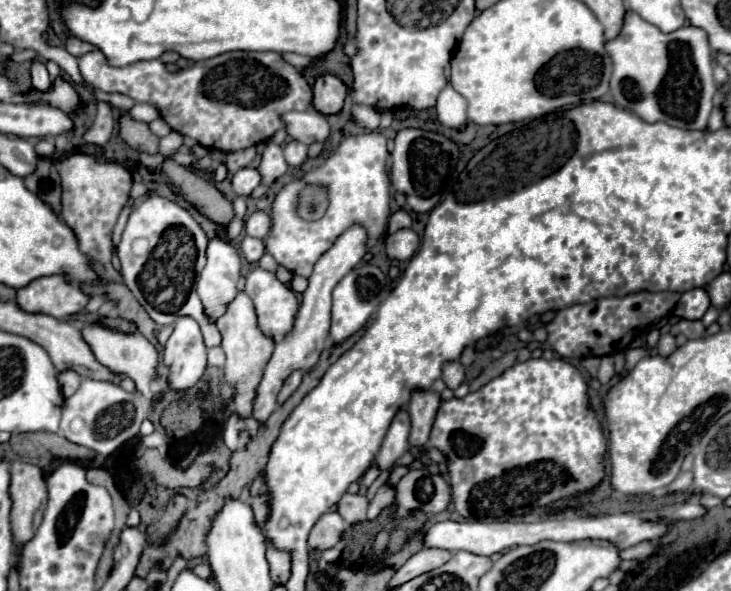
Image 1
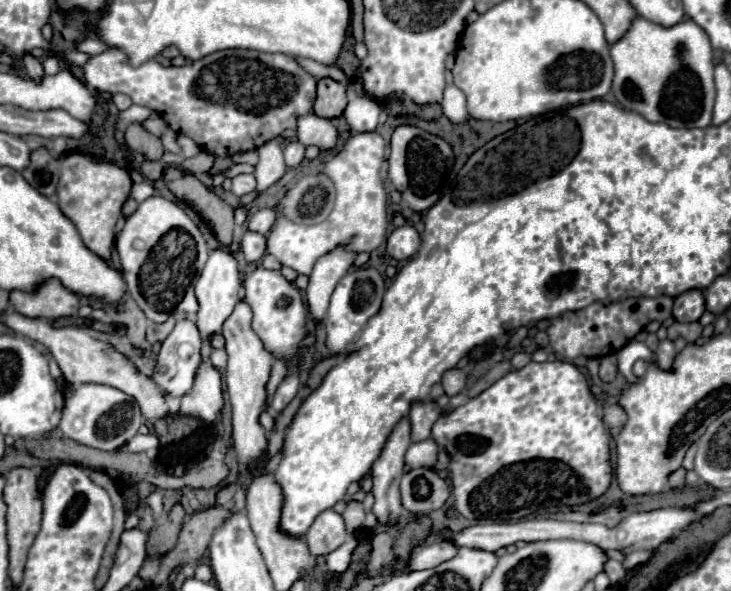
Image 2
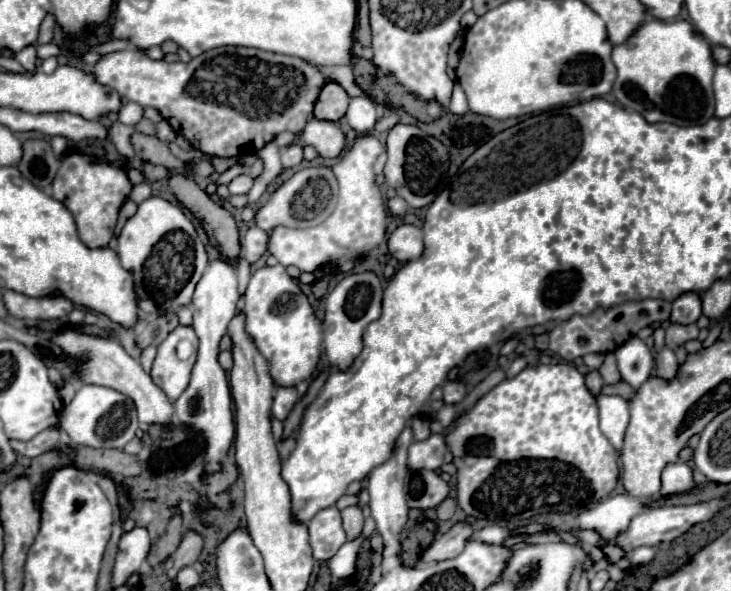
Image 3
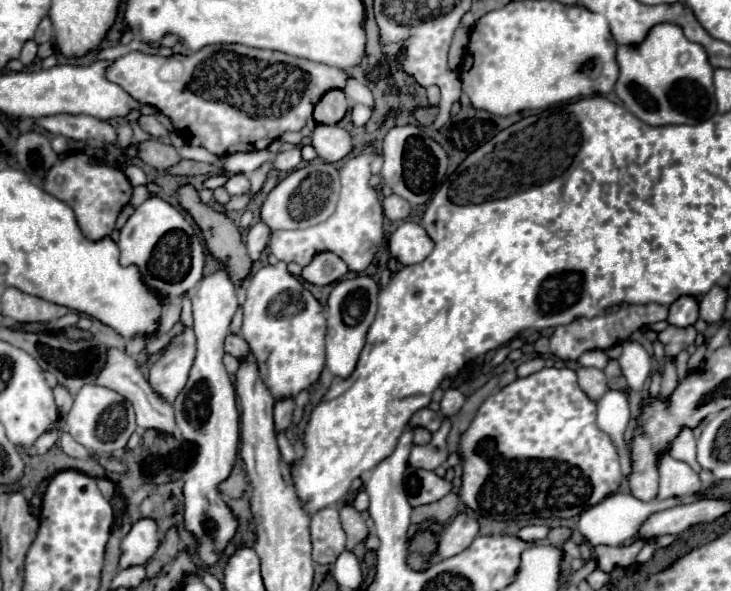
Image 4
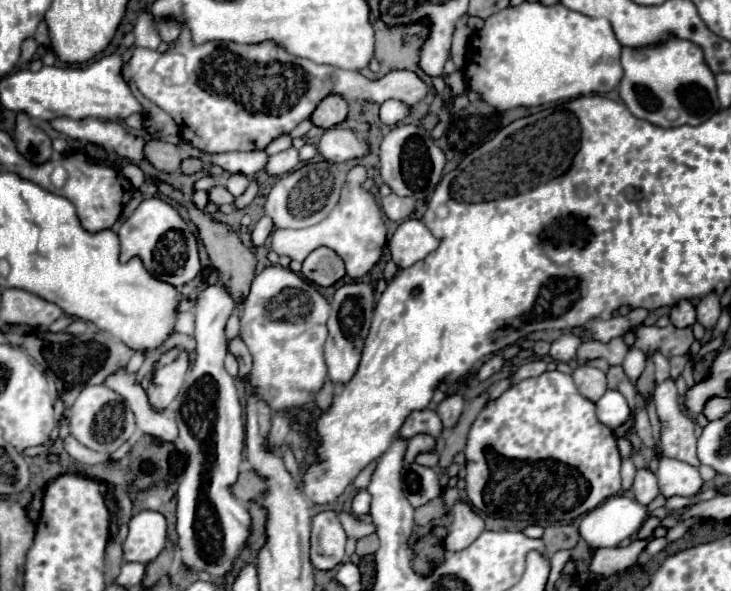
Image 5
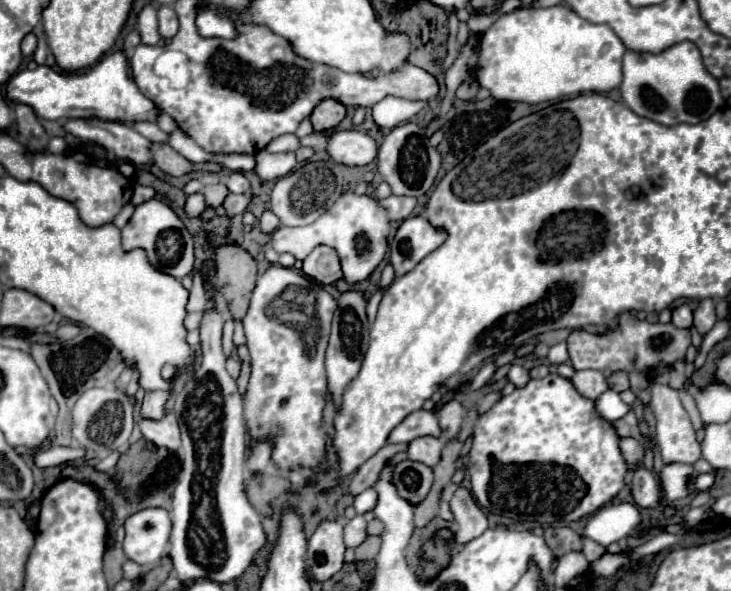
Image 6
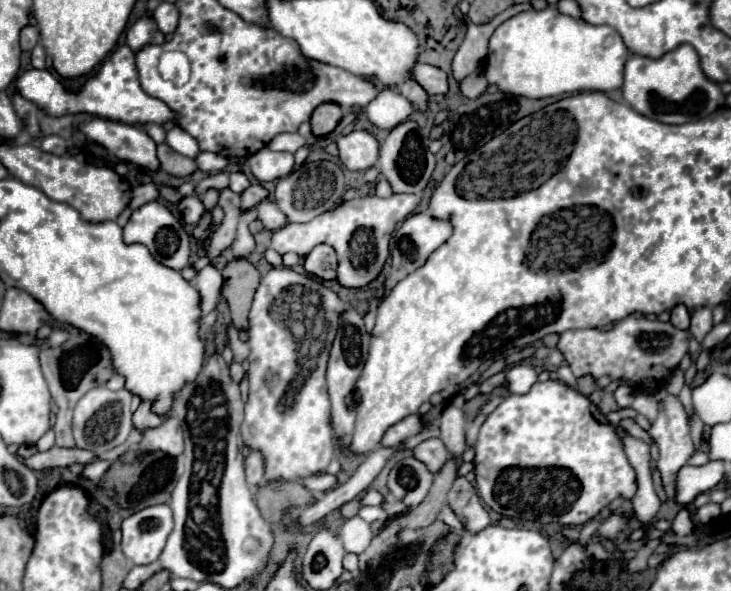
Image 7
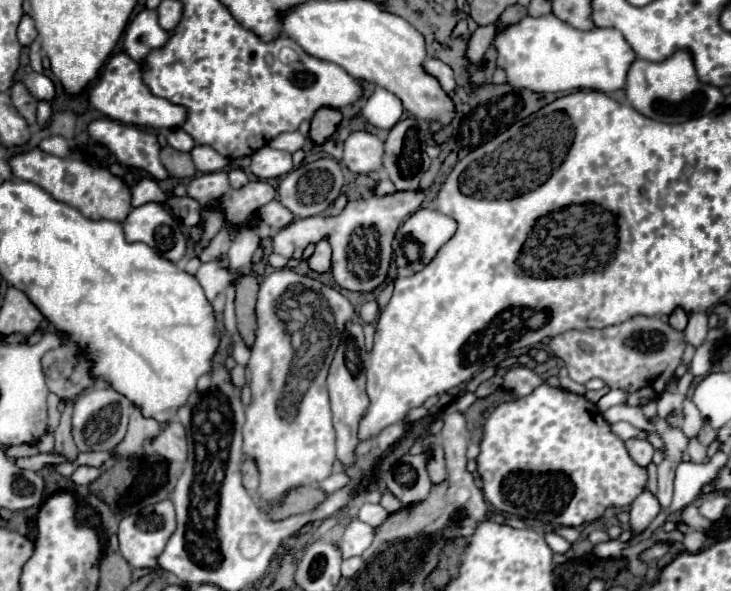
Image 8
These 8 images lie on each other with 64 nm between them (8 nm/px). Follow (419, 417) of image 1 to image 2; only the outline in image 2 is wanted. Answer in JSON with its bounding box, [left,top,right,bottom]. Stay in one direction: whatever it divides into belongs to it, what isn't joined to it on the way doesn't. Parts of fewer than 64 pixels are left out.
[410,402,442,442]

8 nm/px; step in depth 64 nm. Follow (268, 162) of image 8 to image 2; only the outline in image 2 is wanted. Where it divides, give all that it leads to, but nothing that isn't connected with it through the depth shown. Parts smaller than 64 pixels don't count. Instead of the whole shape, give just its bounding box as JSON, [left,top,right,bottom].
[284,142,304,168]

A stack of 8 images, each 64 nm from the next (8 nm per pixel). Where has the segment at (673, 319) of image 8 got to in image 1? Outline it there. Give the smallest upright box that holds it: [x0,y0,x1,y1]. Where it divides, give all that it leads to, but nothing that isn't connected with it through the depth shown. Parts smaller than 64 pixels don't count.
[674,288,710,320]

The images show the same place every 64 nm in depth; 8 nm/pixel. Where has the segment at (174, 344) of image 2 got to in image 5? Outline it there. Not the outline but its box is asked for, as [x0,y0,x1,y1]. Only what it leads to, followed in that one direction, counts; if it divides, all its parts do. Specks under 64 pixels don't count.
[146,352,188,410]

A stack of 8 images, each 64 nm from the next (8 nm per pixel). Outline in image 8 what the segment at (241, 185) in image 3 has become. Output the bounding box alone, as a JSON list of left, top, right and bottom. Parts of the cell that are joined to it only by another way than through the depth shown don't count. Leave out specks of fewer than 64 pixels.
[228,168,248,188]

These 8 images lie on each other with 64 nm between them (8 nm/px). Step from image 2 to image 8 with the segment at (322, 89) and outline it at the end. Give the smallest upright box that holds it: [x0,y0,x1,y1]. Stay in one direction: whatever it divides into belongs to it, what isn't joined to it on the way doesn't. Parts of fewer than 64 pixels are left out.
[310,108,342,144]

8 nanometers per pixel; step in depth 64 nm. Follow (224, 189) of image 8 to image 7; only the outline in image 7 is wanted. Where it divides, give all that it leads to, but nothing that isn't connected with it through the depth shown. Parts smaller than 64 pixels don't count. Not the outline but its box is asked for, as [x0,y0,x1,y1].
[194,172,270,212]

